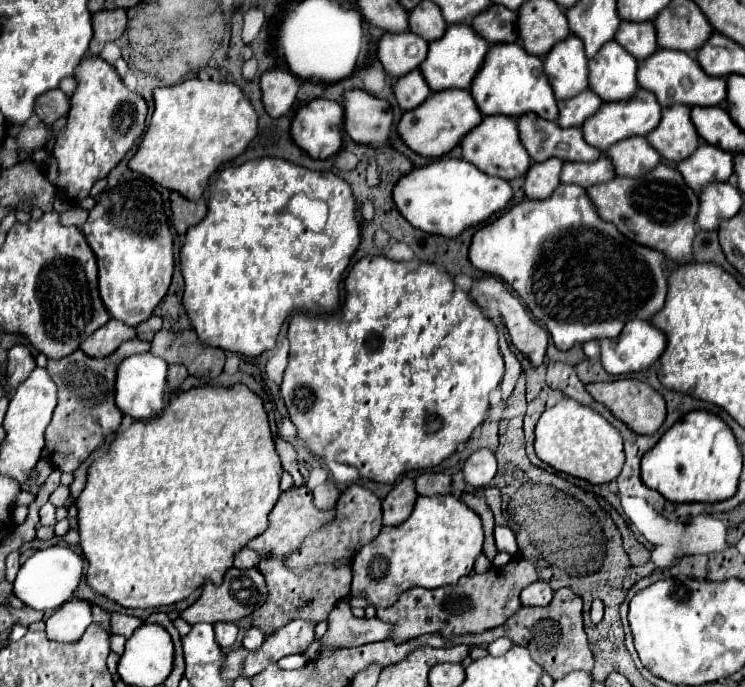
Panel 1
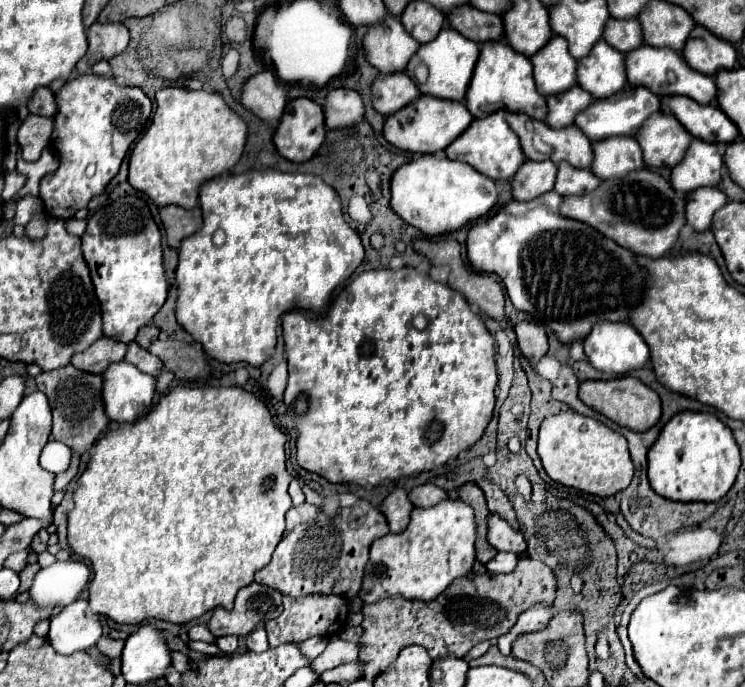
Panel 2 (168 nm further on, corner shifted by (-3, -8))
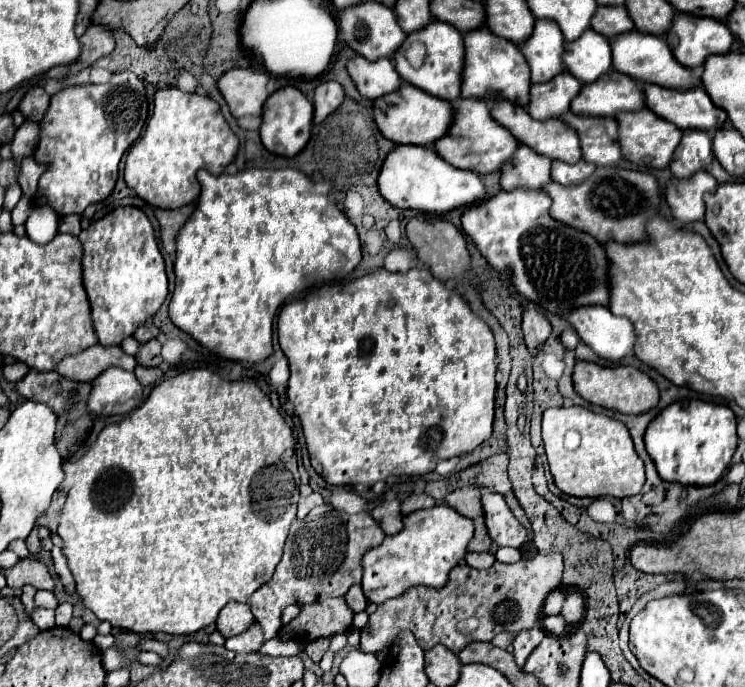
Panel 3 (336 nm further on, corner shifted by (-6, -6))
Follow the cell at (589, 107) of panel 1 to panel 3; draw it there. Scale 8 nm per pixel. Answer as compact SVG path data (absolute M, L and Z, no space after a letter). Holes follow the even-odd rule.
M570 72L562 74L562 78L554 78L554 82L532 86L528 112L536 120L560 118L570 110L570 102L580 94L580 90L582 82L578 82Z

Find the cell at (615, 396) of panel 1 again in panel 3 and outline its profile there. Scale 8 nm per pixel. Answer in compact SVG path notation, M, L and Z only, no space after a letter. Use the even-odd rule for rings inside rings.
M576 362L574 366L574 390L578 390L578 394L588 400L590 404L608 408L608 410L618 410L622 414L644 414L648 410L652 410L654 406L658 406L660 400L660 390L658 386L638 368L632 366L616 366L616 368L608 368L608 366L598 366L598 364L590 364L590 362Z

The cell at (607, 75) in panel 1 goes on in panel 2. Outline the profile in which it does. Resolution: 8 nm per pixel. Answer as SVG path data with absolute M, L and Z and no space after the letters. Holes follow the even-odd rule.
M599 40L599 44L595 44L595 52L579 60L579 86L591 92L595 100L617 94L627 82L623 58L625 56L621 52L615 52L615 48Z

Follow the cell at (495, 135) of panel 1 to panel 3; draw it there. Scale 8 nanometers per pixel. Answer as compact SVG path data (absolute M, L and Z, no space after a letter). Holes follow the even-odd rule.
M458 98L458 102L454 102L454 108L456 108L456 116L454 116L454 126L450 128L450 134L446 138L440 138L434 144L436 152L446 162L462 170L474 170L478 174L496 172L506 162L510 162L510 158L514 156L520 144L502 124L498 124L492 118L486 102L474 102L474 98Z

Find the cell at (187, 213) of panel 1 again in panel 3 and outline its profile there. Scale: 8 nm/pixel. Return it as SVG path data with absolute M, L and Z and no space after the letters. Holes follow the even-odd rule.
M184 206L184 208L176 208L176 210L156 210L156 218L160 222L162 248L168 254L176 252L176 236L180 232L180 228L188 222L192 212L194 212L194 206Z

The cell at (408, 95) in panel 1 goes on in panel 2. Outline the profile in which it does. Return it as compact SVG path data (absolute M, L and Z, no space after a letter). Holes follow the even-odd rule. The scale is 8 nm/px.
M395 72L395 76L379 74L371 84L373 108L383 116L397 112L399 108L407 106L419 96L421 96L419 88L405 72Z

